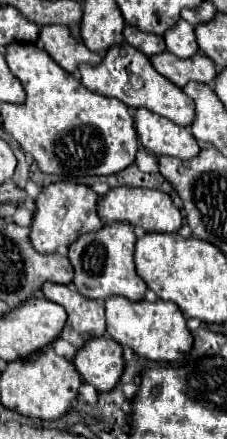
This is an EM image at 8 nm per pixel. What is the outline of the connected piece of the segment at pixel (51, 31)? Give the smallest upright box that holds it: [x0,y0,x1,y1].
[39,24,101,72]

